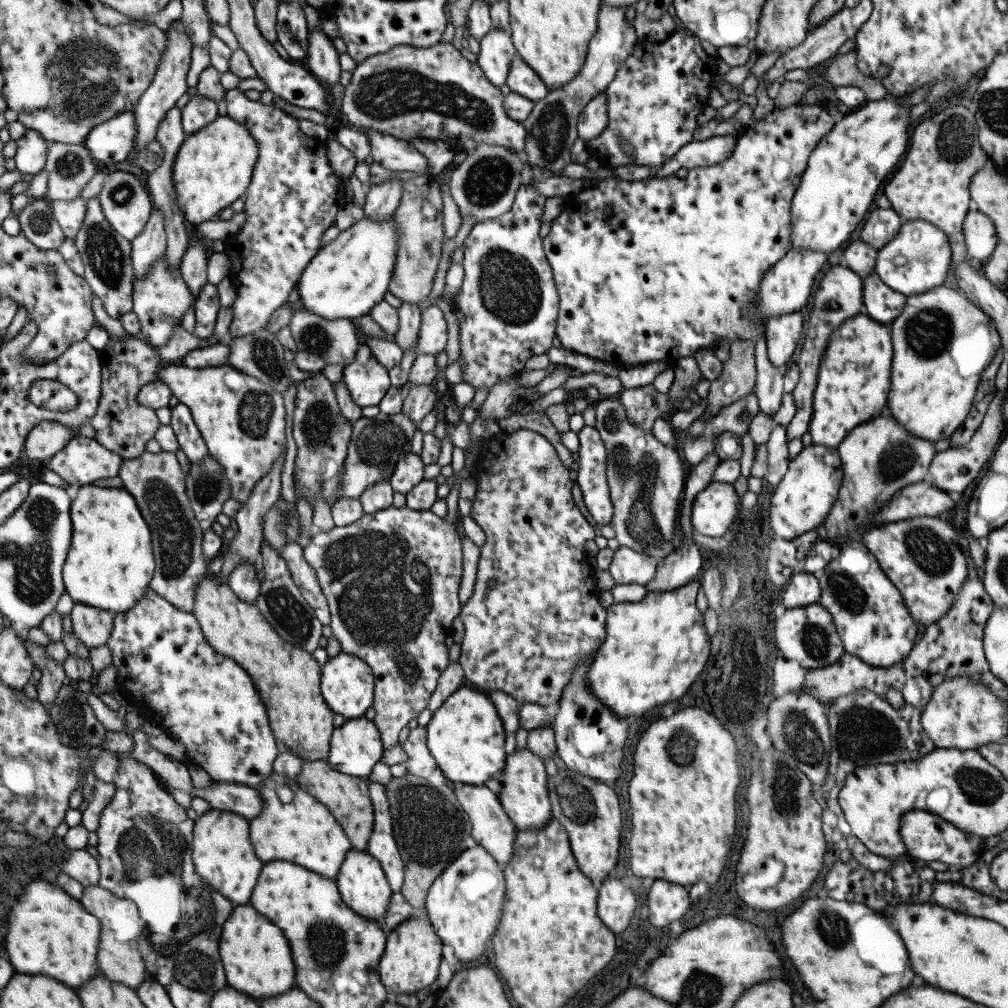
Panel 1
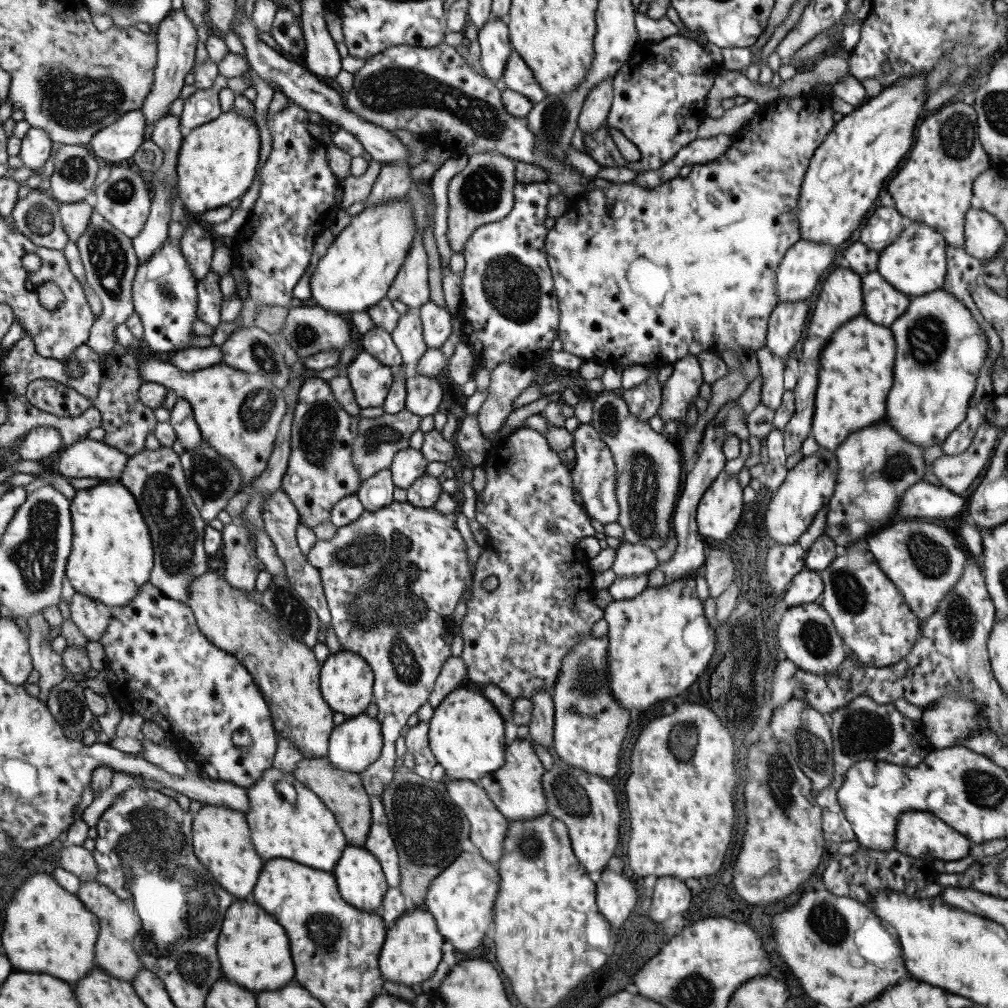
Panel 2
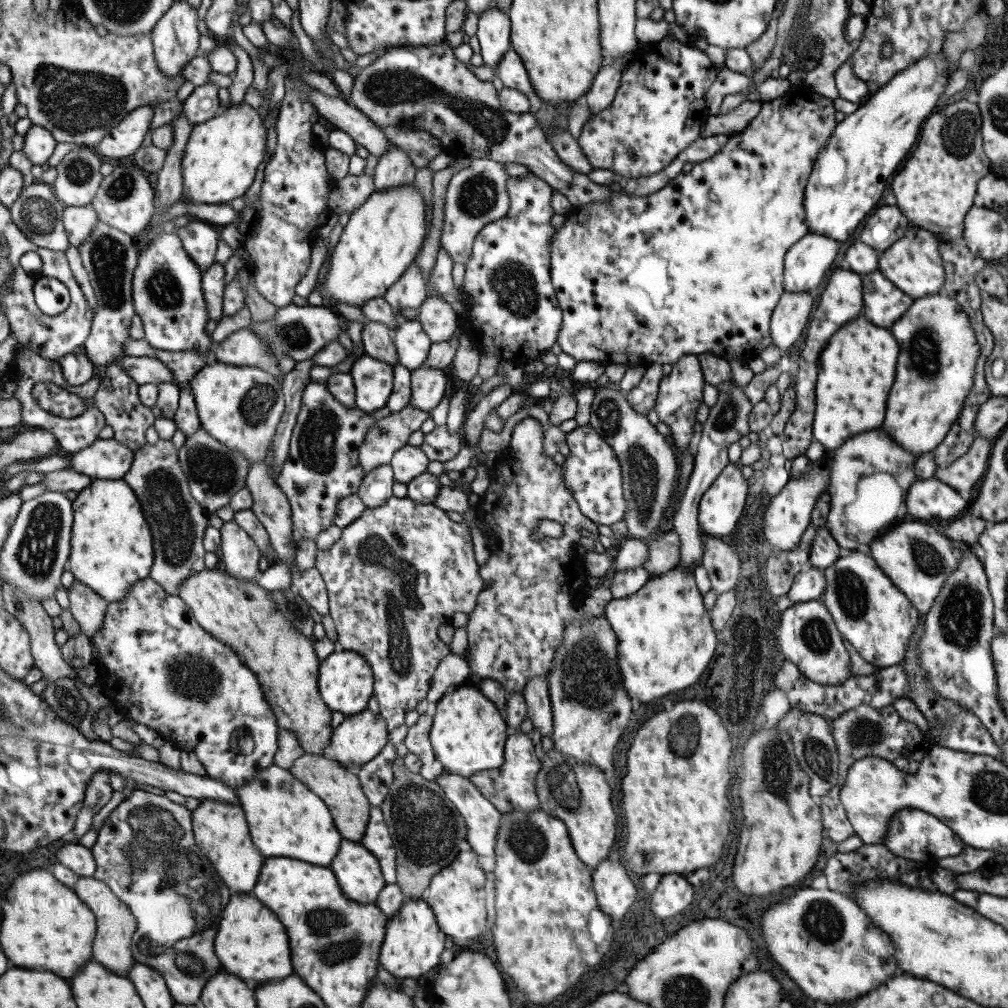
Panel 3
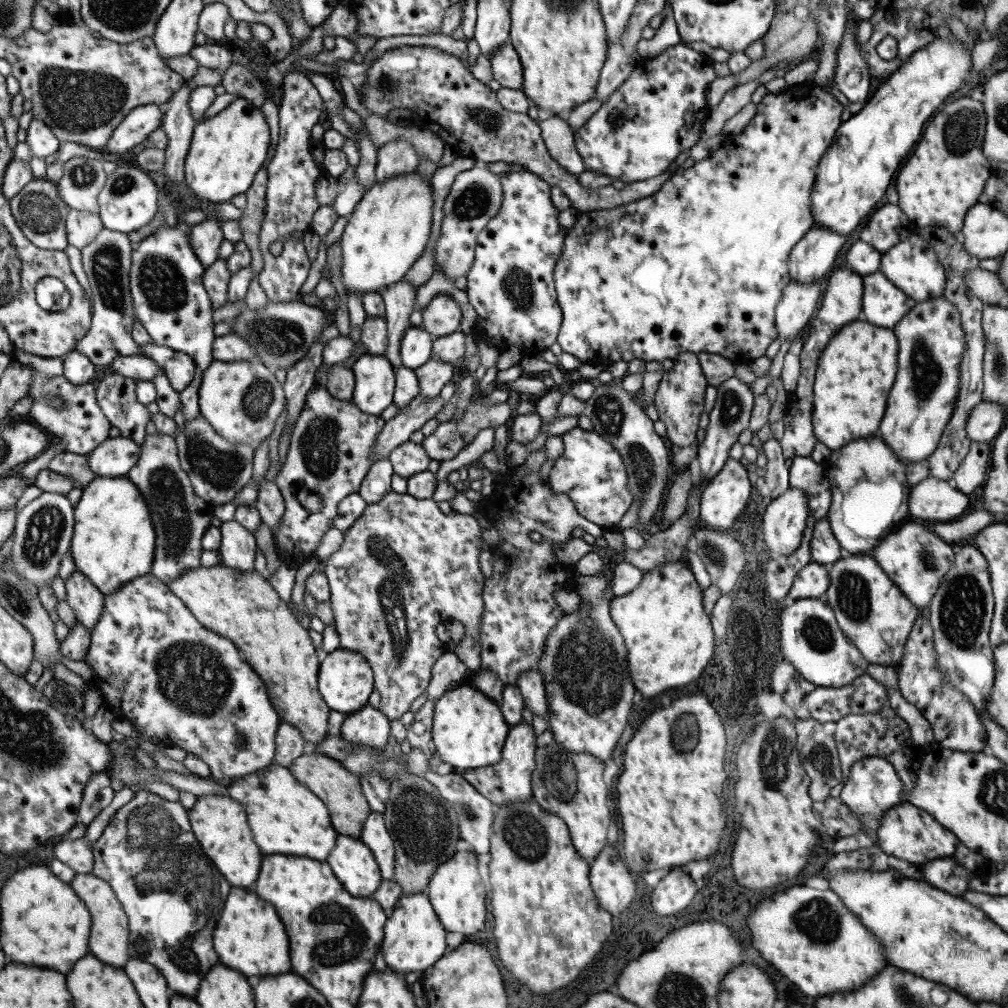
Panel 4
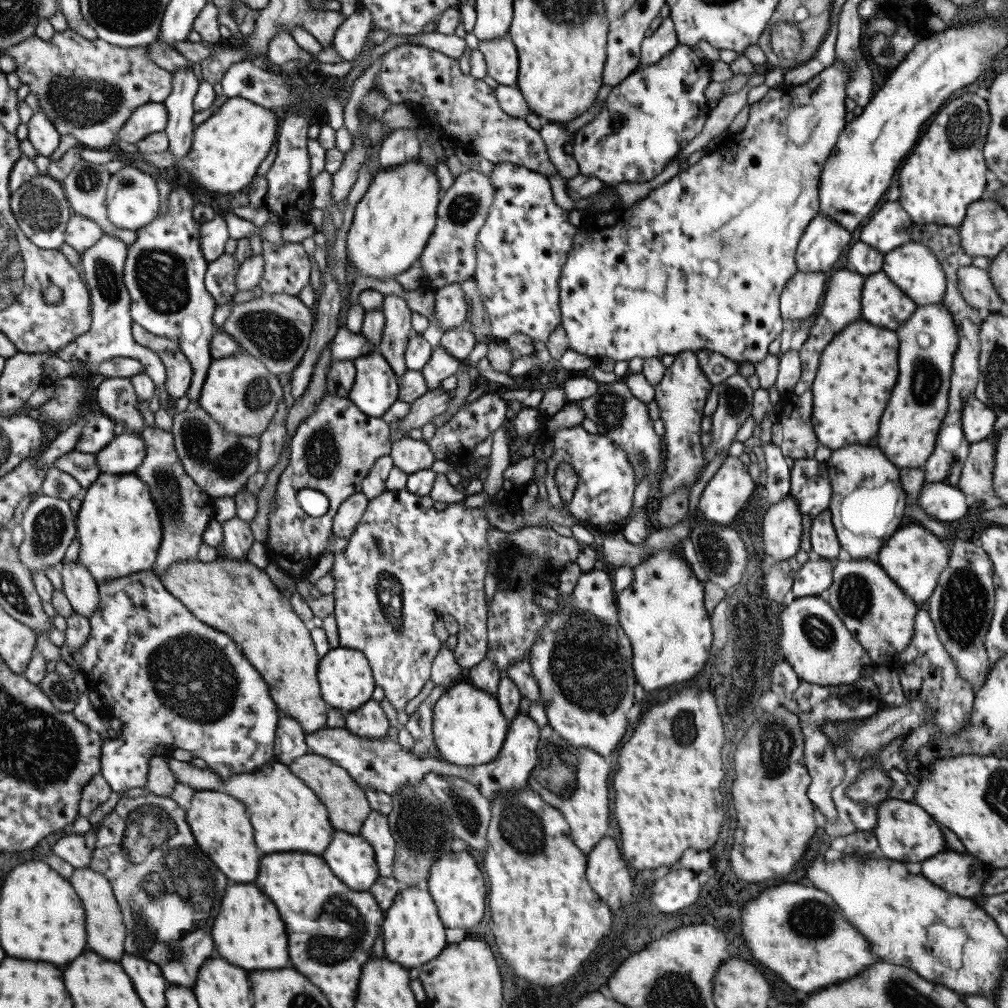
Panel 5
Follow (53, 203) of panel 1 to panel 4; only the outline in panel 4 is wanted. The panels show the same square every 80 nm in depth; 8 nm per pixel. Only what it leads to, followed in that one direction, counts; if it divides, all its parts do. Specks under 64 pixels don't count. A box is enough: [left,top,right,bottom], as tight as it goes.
[64,209,103,249]

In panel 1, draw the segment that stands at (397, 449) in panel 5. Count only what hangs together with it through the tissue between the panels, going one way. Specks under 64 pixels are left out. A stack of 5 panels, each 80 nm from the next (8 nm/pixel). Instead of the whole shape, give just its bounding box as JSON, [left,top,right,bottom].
[389,452,423,494]

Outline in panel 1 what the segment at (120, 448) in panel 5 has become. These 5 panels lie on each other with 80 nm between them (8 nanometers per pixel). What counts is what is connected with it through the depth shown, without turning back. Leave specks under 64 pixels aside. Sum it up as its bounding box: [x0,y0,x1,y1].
[49,435,122,490]

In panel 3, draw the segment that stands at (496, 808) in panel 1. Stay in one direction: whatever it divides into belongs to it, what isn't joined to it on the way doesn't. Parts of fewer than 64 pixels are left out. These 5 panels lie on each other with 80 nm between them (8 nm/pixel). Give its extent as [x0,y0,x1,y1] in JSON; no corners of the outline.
[433,773,501,856]

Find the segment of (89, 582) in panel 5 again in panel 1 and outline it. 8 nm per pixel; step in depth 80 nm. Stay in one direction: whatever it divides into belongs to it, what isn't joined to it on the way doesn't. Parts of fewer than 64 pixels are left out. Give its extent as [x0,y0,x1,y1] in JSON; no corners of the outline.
[68,604,112,649]

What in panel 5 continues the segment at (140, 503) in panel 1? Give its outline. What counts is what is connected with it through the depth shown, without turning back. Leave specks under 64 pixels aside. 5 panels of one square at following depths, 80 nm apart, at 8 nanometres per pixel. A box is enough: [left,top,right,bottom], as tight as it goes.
[134,427,213,576]

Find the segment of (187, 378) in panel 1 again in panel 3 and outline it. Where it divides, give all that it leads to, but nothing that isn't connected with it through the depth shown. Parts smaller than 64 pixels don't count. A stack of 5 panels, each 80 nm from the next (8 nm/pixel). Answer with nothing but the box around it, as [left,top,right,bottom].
[119,355,284,467]

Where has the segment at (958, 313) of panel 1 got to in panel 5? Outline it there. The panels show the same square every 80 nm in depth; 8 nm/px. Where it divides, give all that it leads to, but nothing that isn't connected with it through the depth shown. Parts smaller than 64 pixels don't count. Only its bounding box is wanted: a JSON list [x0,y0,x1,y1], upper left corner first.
[875,305,957,469]

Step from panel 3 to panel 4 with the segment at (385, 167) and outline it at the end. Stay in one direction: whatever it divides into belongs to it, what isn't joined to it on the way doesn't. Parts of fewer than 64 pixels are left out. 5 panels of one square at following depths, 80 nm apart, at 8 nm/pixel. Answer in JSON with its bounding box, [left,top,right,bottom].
[375,139,418,183]

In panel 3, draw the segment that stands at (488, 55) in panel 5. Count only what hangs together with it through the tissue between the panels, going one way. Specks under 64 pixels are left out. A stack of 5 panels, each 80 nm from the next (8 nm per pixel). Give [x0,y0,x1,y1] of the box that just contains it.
[494,47,543,115]

